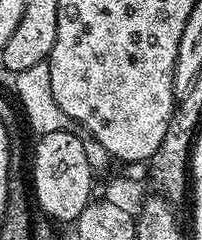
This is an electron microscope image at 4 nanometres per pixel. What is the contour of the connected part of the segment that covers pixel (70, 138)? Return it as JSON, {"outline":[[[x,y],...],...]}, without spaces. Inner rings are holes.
{"outline":[[[67,130],[37,137],[36,143],[38,145],[32,148],[32,196],[37,207],[39,204],[43,214],[54,220],[77,221],[79,214],[90,205],[90,191],[96,179],[89,168],[88,154],[84,154],[82,136],[77,131]]]}

